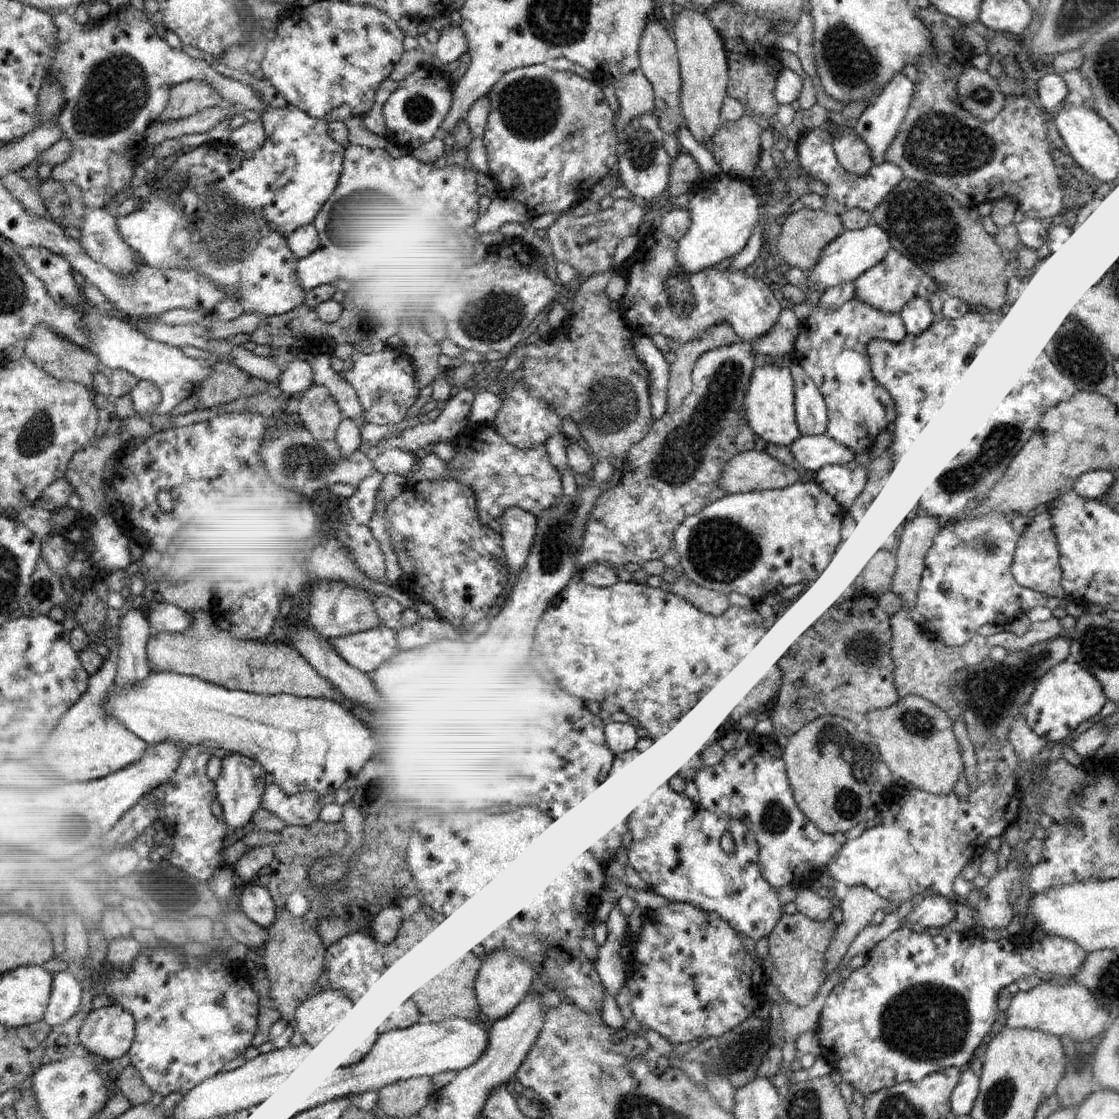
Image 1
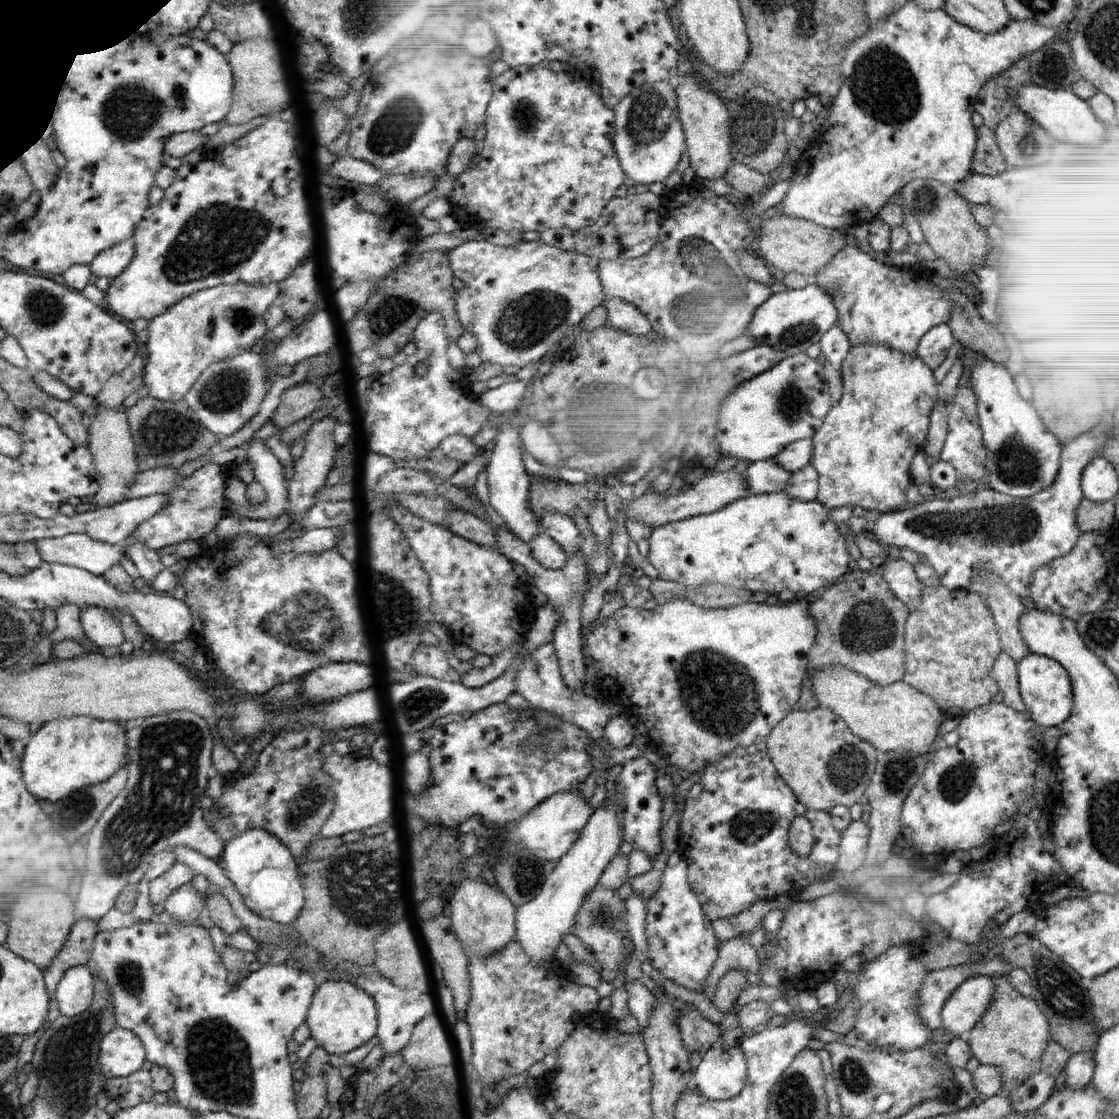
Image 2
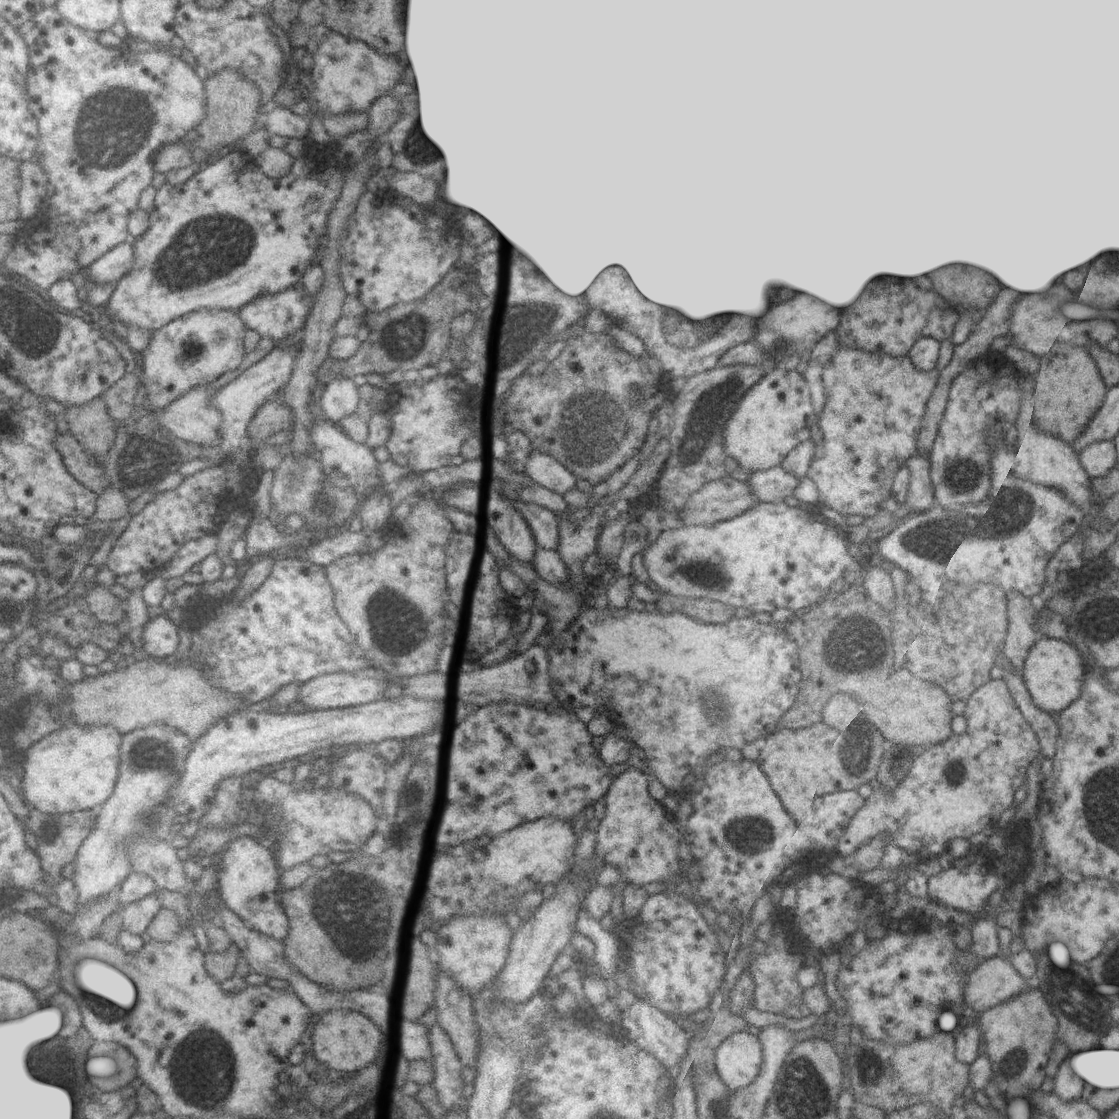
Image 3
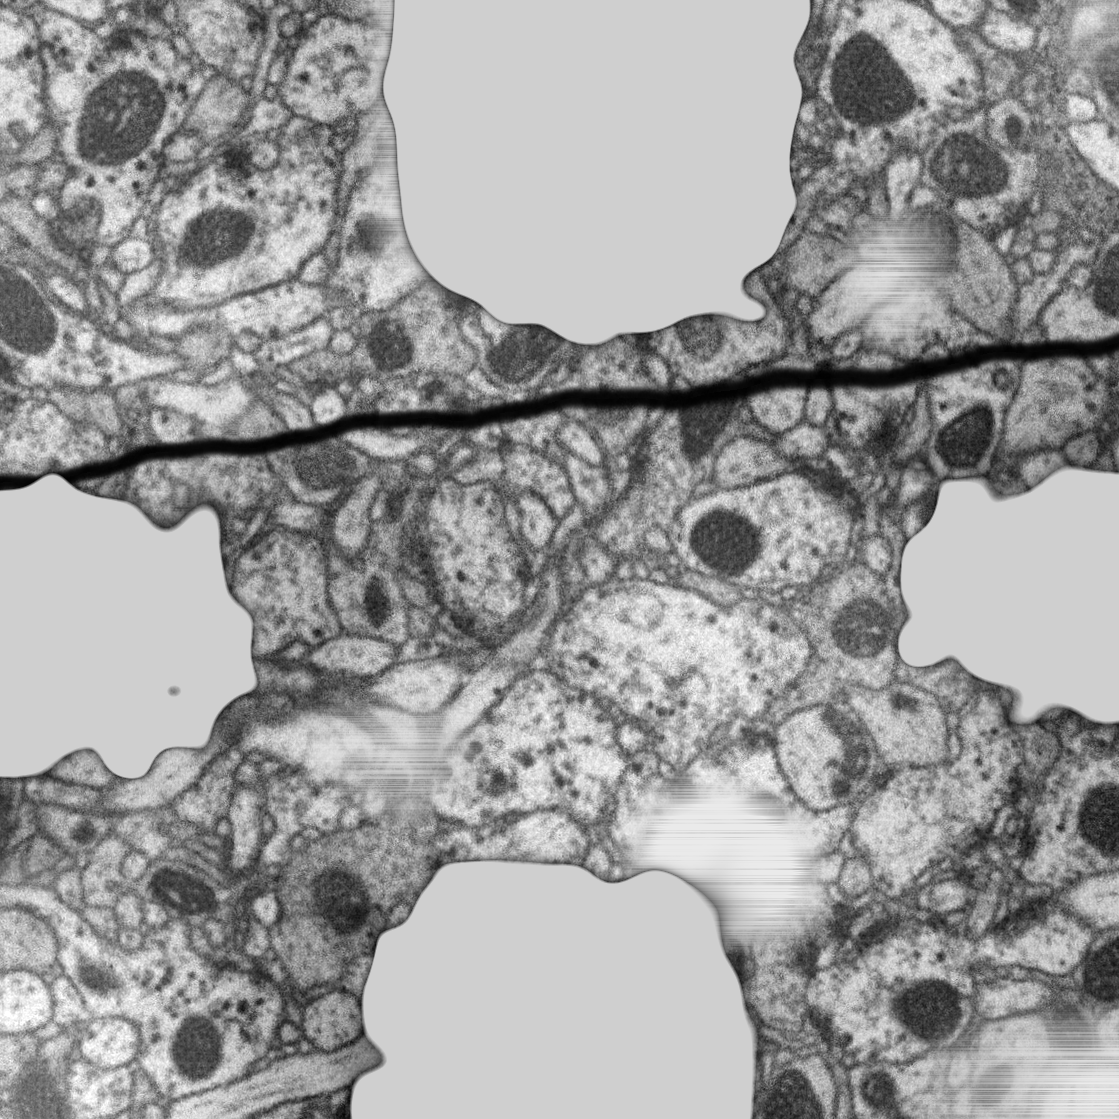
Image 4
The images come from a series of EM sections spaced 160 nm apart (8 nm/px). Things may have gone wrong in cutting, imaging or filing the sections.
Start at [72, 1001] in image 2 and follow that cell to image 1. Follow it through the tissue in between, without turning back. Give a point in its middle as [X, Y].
[64, 1002]

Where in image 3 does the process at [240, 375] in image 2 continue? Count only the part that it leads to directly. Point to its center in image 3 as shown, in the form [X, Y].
[193, 418]

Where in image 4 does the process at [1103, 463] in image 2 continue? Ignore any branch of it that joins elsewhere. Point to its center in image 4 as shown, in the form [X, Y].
[1082, 451]

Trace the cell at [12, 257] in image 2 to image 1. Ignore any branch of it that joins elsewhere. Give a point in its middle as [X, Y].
[115, 73]

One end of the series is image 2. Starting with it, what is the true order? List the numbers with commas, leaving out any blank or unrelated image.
2, 3, 4, 1

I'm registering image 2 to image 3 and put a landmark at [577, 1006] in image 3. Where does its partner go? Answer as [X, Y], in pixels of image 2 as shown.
[578, 995]

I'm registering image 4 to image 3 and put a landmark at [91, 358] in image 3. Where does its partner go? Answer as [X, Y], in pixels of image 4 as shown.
[94, 359]

